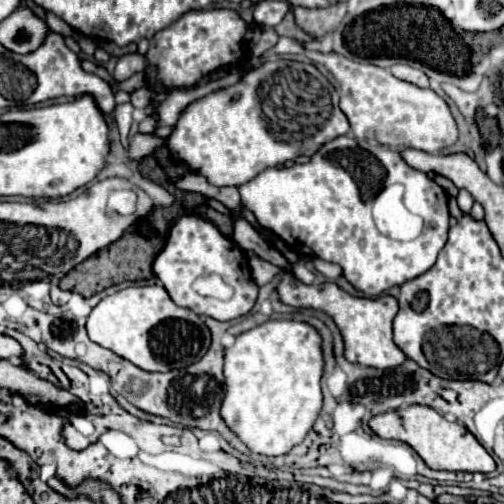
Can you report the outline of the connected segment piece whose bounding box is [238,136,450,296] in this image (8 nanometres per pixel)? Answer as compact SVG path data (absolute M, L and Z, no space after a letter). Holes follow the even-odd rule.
M338 136L324 144L306 164L294 164L292 168L266 168L238 190L244 206L256 216L260 226L272 230L300 254L340 264L346 280L366 296L378 296L388 288L400 286L406 280L412 280L430 270L448 236L448 194L424 172L410 168L402 160L400 152L388 150L380 144L368 144L364 140L358 142L356 138L348 136ZM390 184L404 184L408 188L408 204L418 204L418 214L424 218L424 230L416 240L398 242L376 230L372 220L372 202Z

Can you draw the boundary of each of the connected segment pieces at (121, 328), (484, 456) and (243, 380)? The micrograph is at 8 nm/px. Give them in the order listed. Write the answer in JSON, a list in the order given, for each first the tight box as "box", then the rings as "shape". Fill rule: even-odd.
[{"box":[86,284,212,372],"shape":[[[160,284],[124,288],[106,296],[88,316],[86,330],[90,340],[148,372],[188,368],[208,352],[212,342],[212,334],[200,316],[174,304]]]},{"box":[370,404,496,472],"shape":[[[412,404],[404,410],[386,412],[384,416],[374,416],[370,420],[370,428],[380,438],[394,438],[410,444],[422,460],[434,468],[434,470],[464,470],[464,472],[492,472],[496,470],[494,458],[484,450],[484,446],[476,440],[476,436],[460,426],[458,422],[446,420],[442,414],[438,414],[434,408],[426,408],[420,404]],[[388,414],[400,414],[400,416],[388,416]]]},{"box":[220,320,324,456],"shape":[[[268,320],[252,330],[246,330],[236,336],[234,346],[226,350],[224,356],[224,376],[226,376],[226,396],[220,408],[222,418],[232,432],[256,454],[280,456],[286,454],[292,446],[300,444],[308,430],[312,428],[318,412],[322,408],[320,380],[324,374],[324,356],[322,356],[322,336],[320,332],[298,320]]]}]

